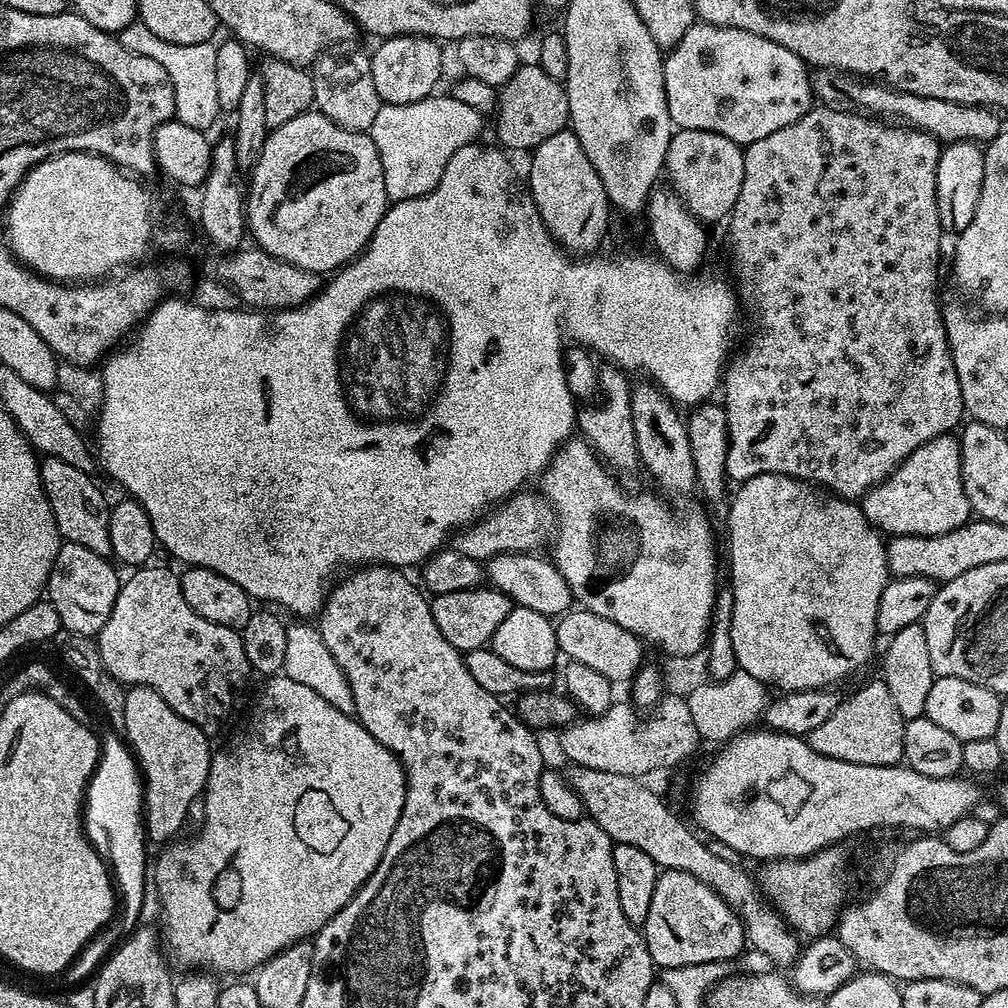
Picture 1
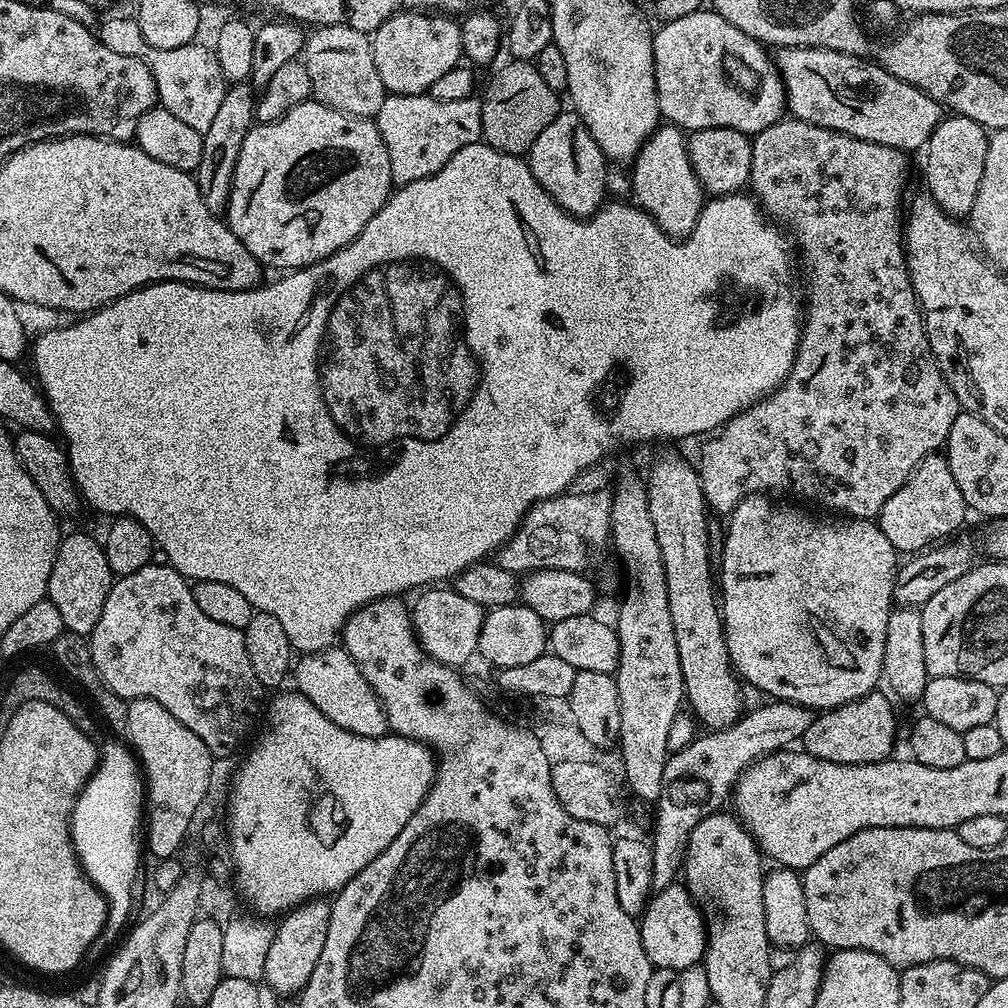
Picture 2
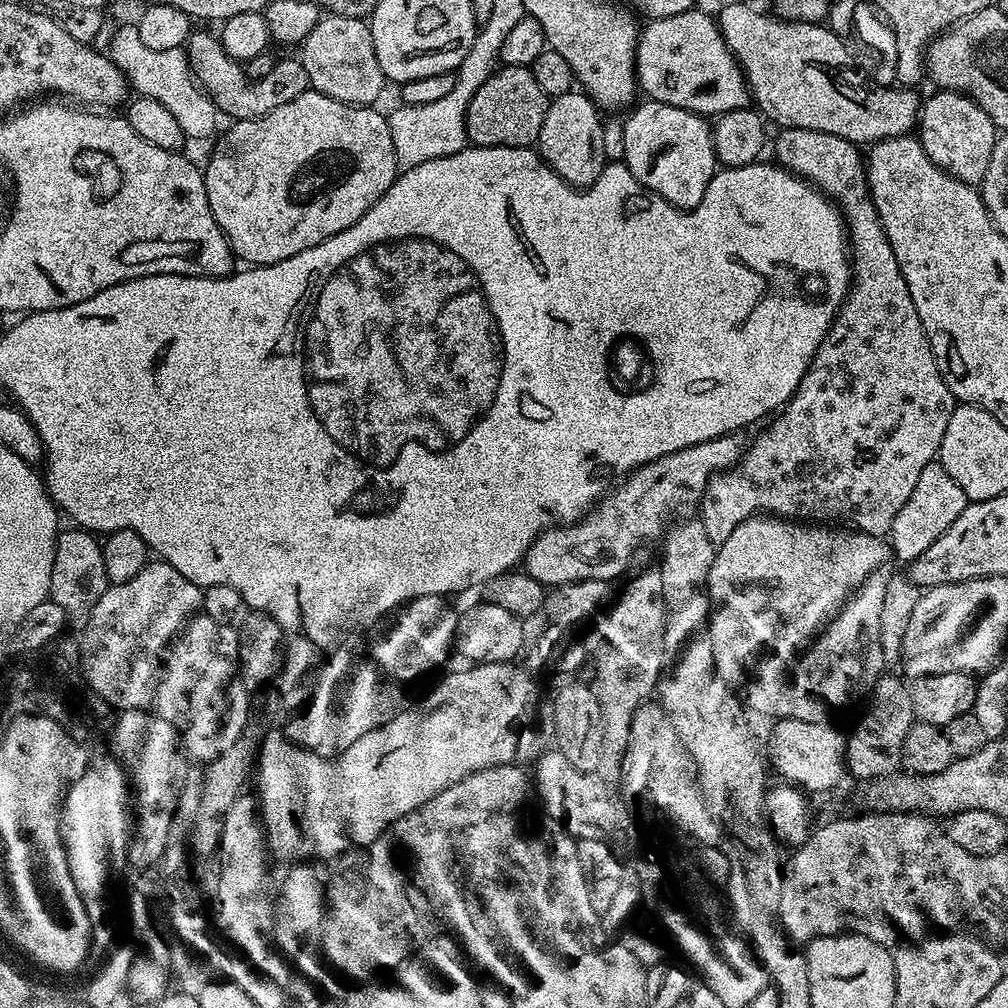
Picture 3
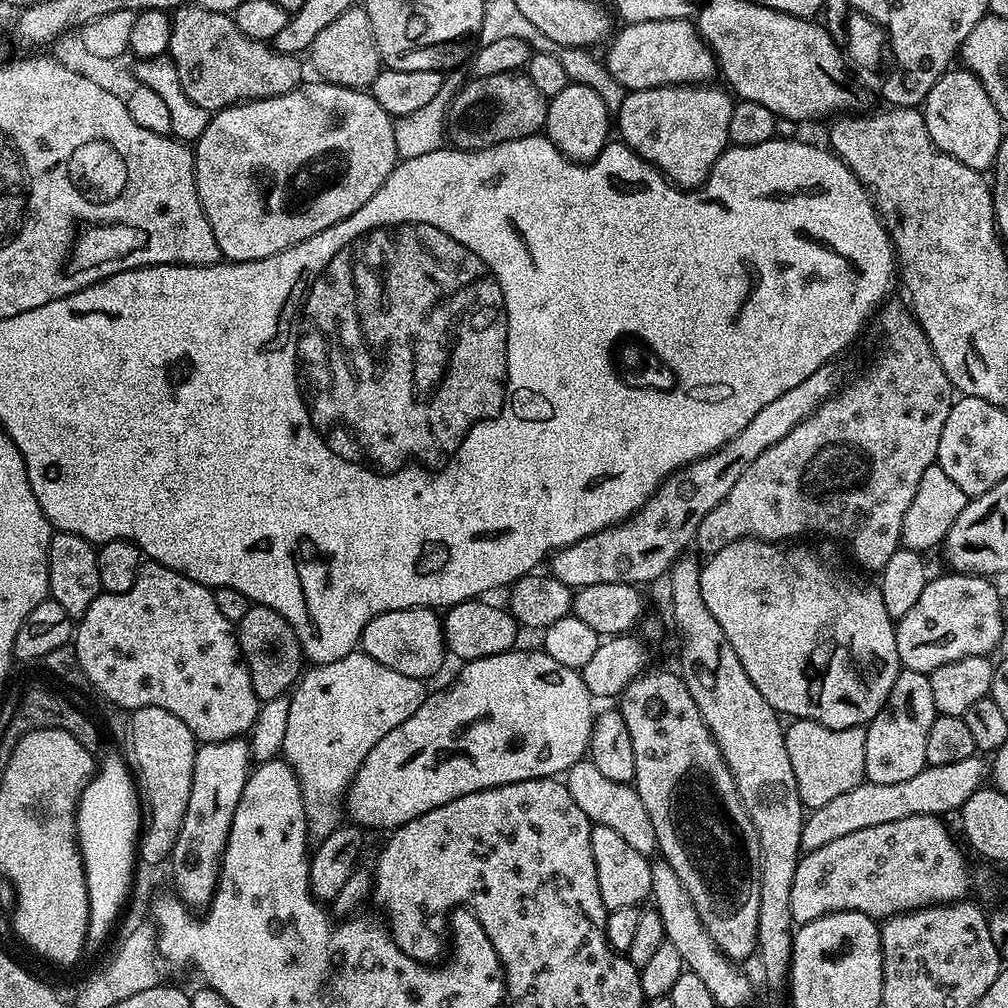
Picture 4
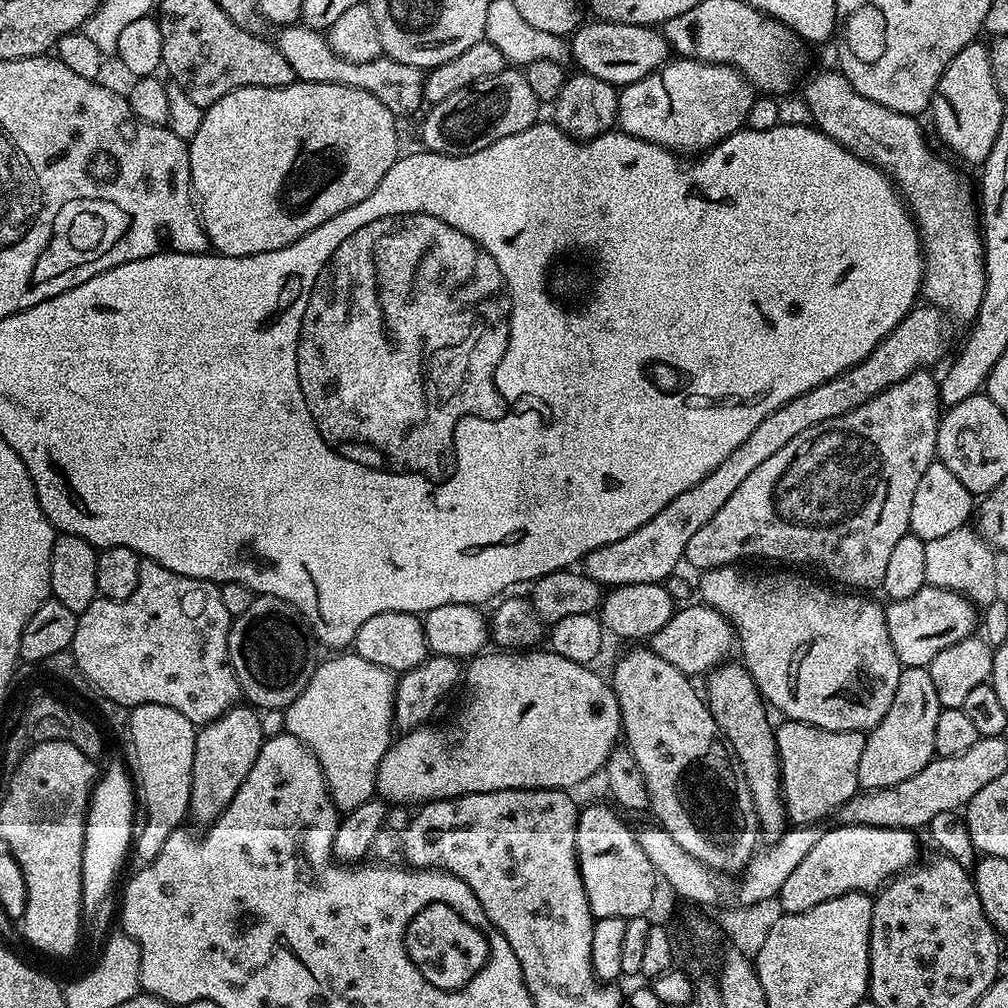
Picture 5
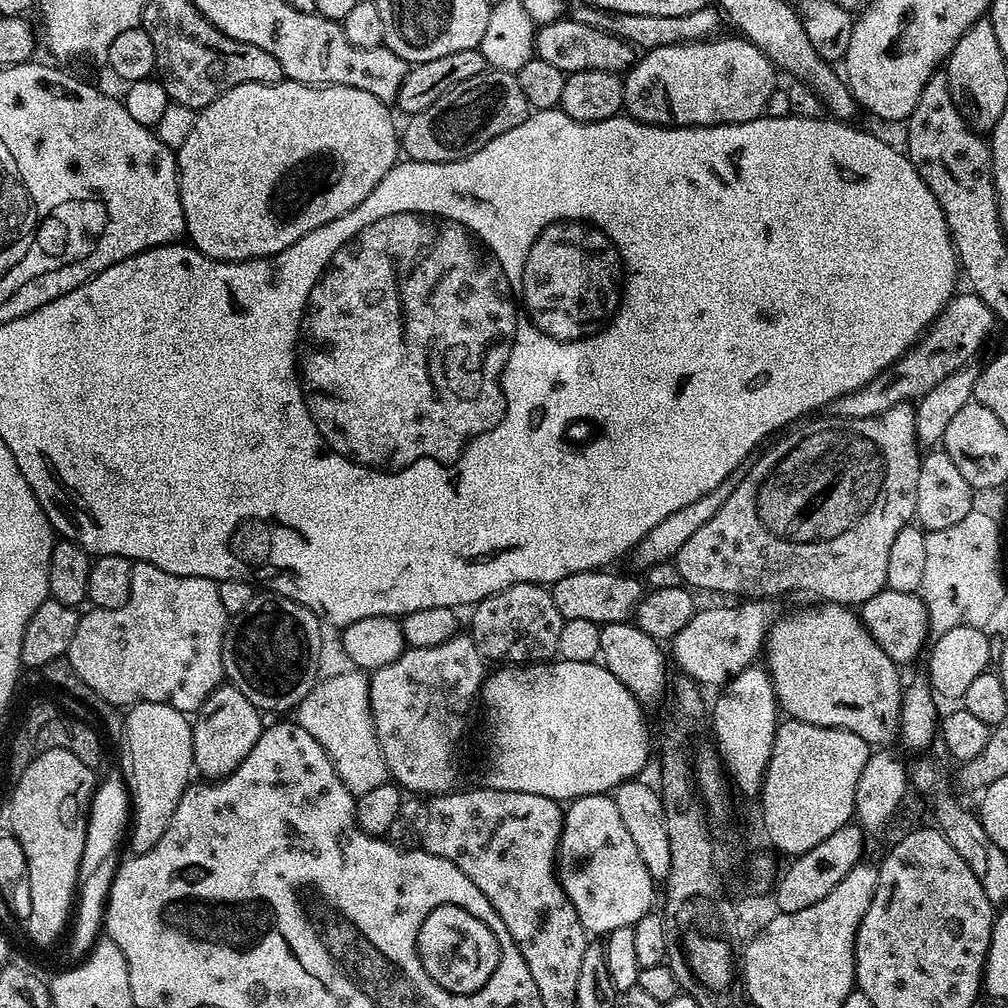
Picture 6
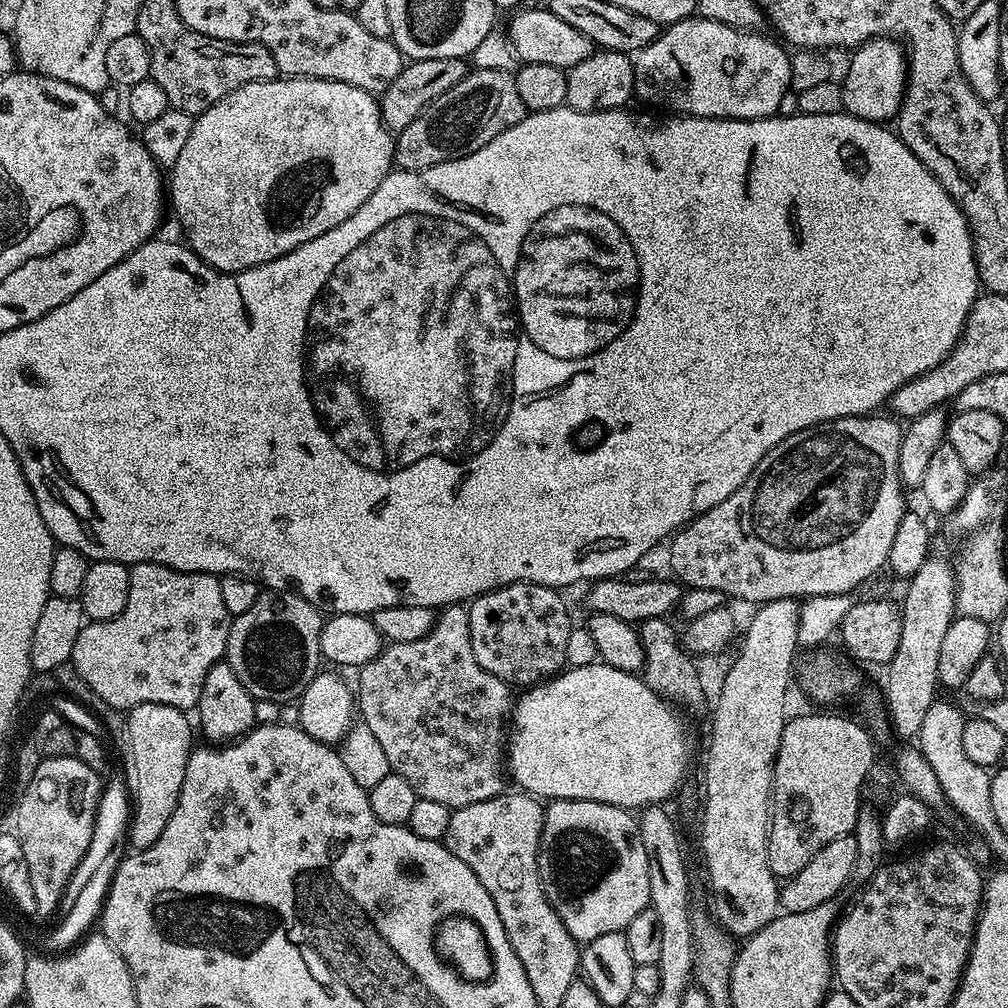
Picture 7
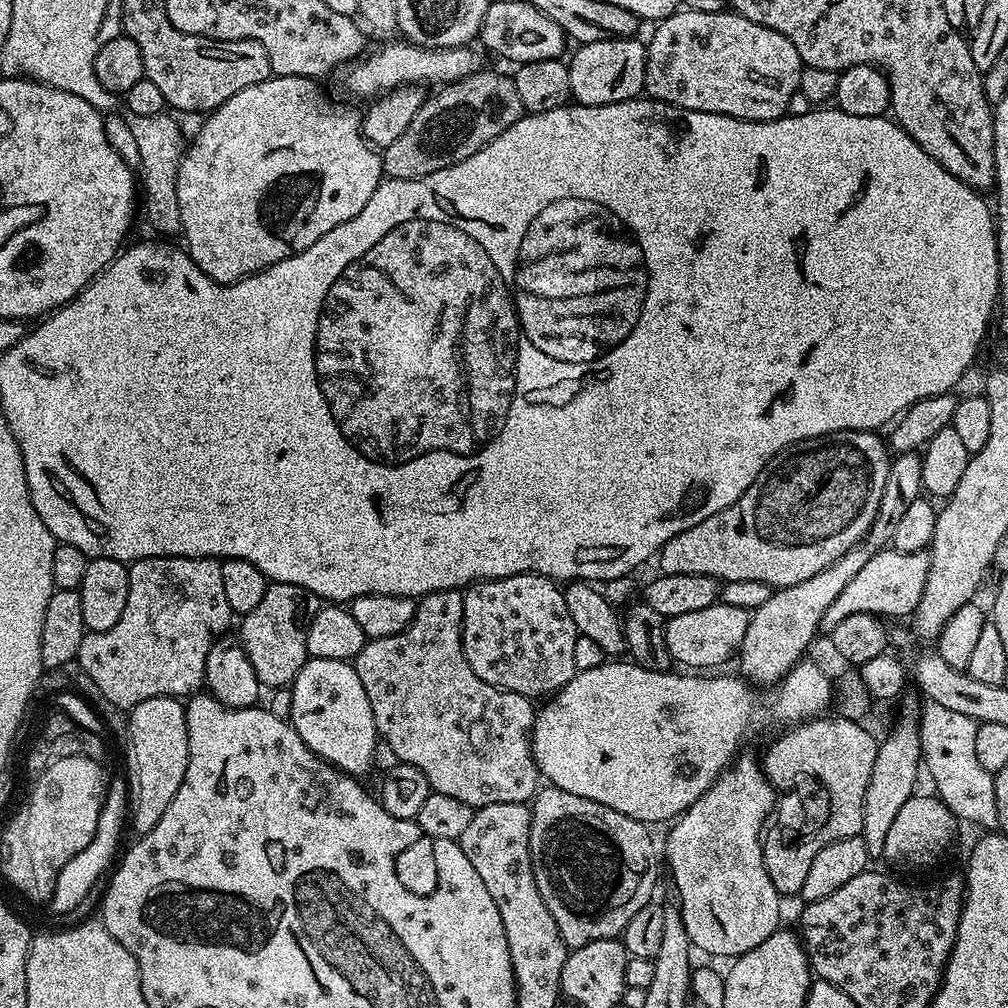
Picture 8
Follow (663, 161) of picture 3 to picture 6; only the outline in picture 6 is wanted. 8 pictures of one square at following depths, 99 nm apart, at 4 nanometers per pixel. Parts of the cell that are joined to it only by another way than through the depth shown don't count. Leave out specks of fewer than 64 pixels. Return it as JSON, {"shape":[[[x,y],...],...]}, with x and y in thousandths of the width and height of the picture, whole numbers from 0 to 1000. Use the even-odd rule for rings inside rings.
{"shape":[[[725,35],[689,40],[688,44],[642,49],[618,76],[619,107],[622,114],[628,119],[634,119],[636,123],[655,123],[658,127],[699,127],[713,123],[735,123],[759,114],[764,93],[768,93],[772,85],[772,68],[756,50],[752,50],[752,46],[733,35]]]}

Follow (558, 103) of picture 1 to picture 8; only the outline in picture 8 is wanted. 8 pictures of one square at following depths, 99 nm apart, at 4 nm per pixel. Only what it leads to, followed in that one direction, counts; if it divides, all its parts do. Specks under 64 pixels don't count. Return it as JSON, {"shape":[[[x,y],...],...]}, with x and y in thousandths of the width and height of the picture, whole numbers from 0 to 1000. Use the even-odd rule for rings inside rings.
{"shape":[[[477,69],[462,77],[441,83],[434,95],[426,94],[420,105],[411,113],[407,125],[385,147],[380,148],[381,175],[386,179],[410,179],[431,169],[450,165],[466,153],[474,153],[494,133],[506,129],[510,121],[521,114],[514,85],[507,74]]]}

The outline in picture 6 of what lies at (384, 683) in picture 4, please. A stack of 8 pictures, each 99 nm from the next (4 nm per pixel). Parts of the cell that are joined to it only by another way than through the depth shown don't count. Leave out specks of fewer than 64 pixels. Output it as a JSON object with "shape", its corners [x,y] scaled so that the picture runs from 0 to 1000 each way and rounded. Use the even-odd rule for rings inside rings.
{"shape":[[[357,665],[345,666],[349,667],[337,667],[334,671],[322,670],[311,681],[308,688],[300,692],[292,710],[304,728],[312,728],[319,744],[323,744],[329,754],[331,764],[335,764],[335,772],[339,772],[350,790],[355,791],[363,788],[363,784],[371,784],[371,780],[386,777],[387,771],[369,715],[366,672]]]}

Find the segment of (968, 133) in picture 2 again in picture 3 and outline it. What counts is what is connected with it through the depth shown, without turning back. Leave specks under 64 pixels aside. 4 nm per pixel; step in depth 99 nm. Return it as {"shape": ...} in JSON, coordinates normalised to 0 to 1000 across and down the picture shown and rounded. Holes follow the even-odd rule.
{"shape":[[[936,89],[926,90],[926,95],[916,100],[913,108],[913,118],[911,120],[911,138],[919,149],[923,161],[936,169],[941,171],[946,177],[965,185],[971,184],[978,173],[978,165],[982,165],[982,153],[986,153],[986,145],[990,128],[982,113],[974,109],[960,95],[955,95],[952,91],[938,91]]]}

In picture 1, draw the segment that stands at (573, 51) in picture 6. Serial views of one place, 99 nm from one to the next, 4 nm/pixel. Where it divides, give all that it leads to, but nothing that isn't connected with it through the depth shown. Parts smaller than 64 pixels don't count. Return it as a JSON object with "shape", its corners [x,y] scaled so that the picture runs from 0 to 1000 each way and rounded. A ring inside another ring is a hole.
{"shape":[[[691,22],[688,24],[685,30],[681,30],[681,34],[677,34],[677,42],[673,42],[673,46],[669,46],[660,55],[659,80],[661,81],[661,101],[665,109],[665,117],[672,128],[684,127],[685,129],[700,129],[708,133],[716,133],[735,145],[752,141],[752,137],[760,137],[760,133],[768,133],[768,129],[776,129],[788,121],[792,121],[808,106],[808,79],[804,74],[803,64],[799,63],[796,58],[792,58],[792,54],[780,50],[780,46],[776,46],[772,42],[764,42],[764,38],[744,34],[740,30],[717,28],[716,26],[708,26],[697,22]]]}

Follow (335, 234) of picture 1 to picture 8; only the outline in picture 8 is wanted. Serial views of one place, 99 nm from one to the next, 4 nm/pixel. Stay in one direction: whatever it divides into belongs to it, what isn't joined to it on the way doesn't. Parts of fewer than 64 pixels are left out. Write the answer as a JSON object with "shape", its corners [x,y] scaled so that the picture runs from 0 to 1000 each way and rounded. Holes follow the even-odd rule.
{"shape":[[[269,74],[265,79],[256,81],[256,85],[244,85],[244,89],[236,89],[232,97],[224,97],[220,105],[211,111],[205,112],[202,124],[194,131],[190,144],[186,144],[185,150],[180,154],[177,173],[175,174],[175,188],[177,188],[177,208],[181,212],[181,235],[185,249],[190,259],[210,278],[218,282],[231,282],[262,266],[272,264],[272,260],[280,260],[300,248],[304,244],[312,244],[319,232],[327,232],[331,224],[339,224],[339,220],[347,220],[367,200],[367,192],[375,188],[381,175],[381,161],[378,152],[366,143],[357,130],[359,118],[356,110],[352,111],[345,103],[329,103],[325,95],[317,92],[317,87],[313,78],[305,75],[276,75]]]}

